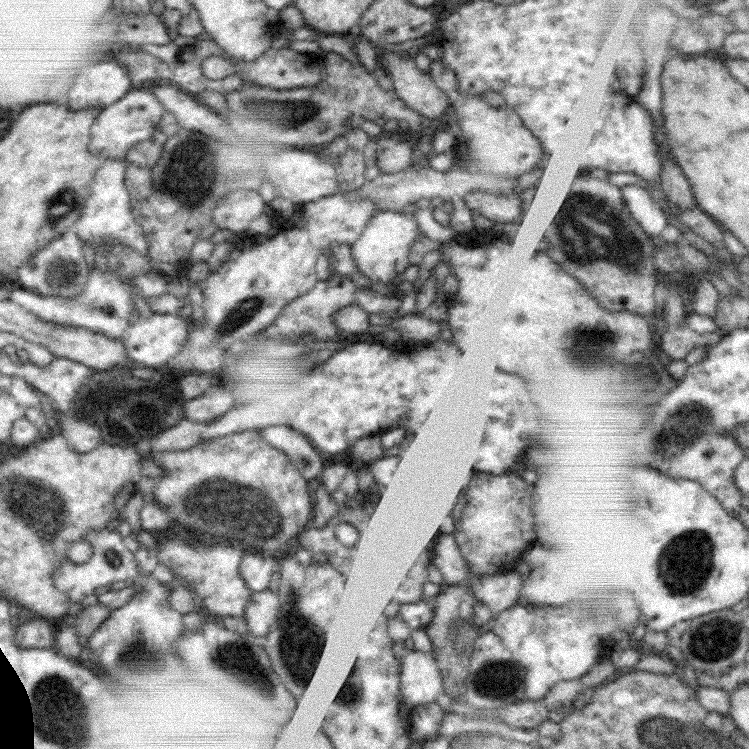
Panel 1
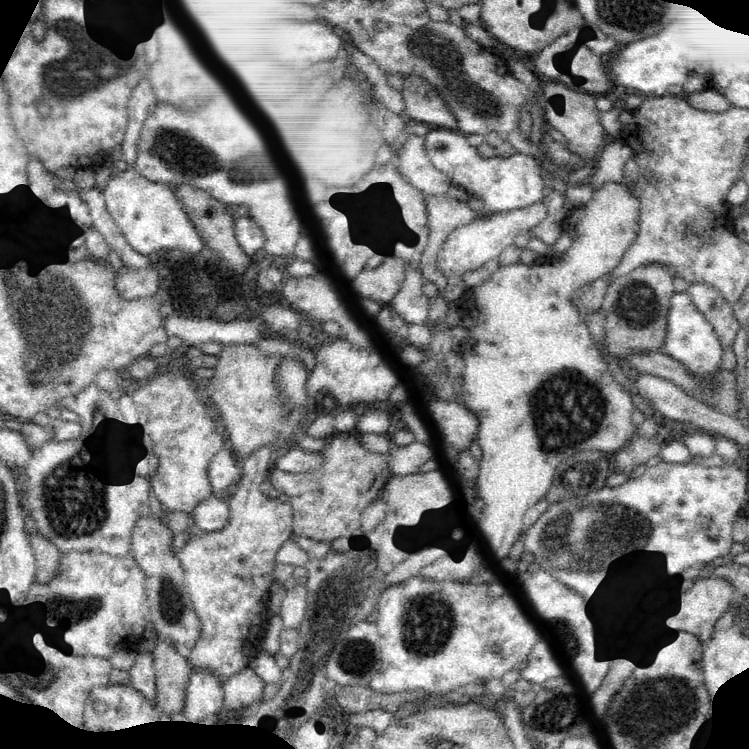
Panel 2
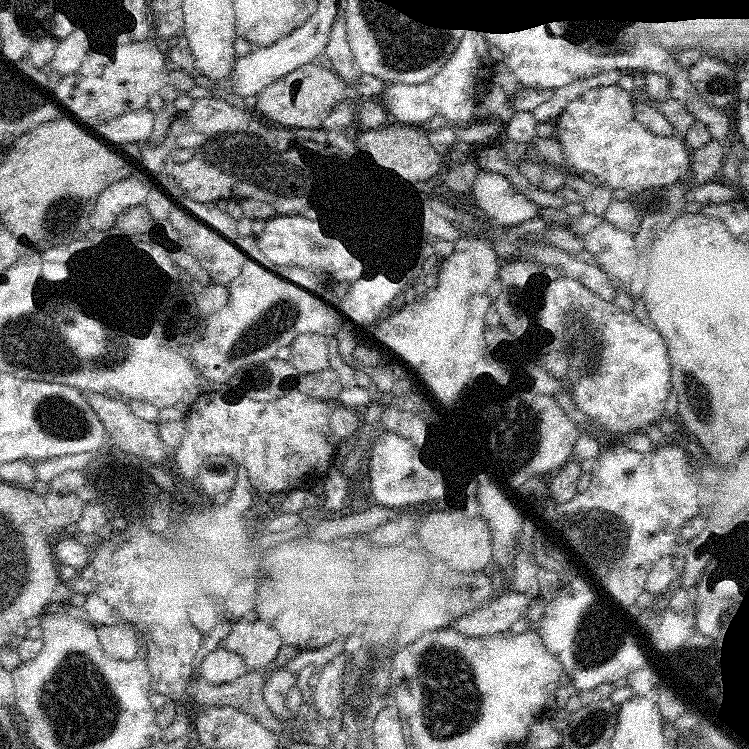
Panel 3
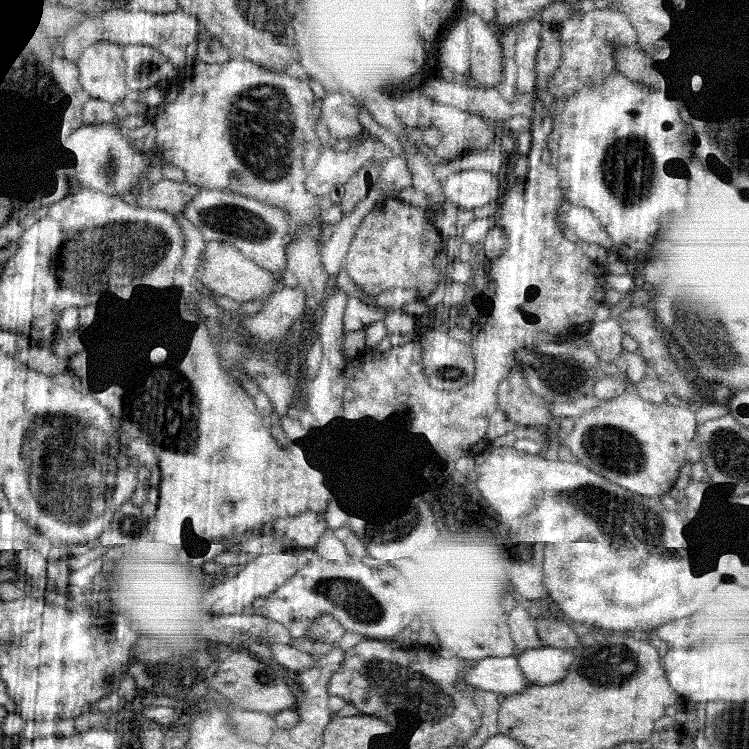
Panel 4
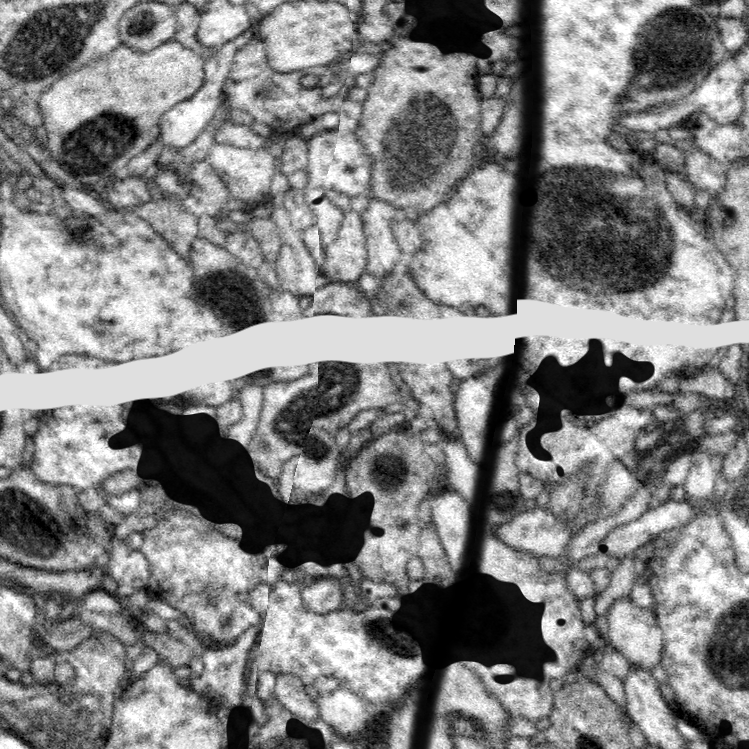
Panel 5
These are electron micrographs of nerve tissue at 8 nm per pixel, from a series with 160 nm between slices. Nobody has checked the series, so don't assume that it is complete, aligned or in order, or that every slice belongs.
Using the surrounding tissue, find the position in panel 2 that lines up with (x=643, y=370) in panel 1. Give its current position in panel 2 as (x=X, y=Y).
(x=599, y=454)

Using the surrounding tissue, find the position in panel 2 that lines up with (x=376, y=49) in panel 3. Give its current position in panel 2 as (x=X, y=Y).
(x=597, y=6)

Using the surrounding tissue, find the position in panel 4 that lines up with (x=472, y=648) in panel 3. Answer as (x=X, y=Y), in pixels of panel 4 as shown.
(x=237, y=169)

